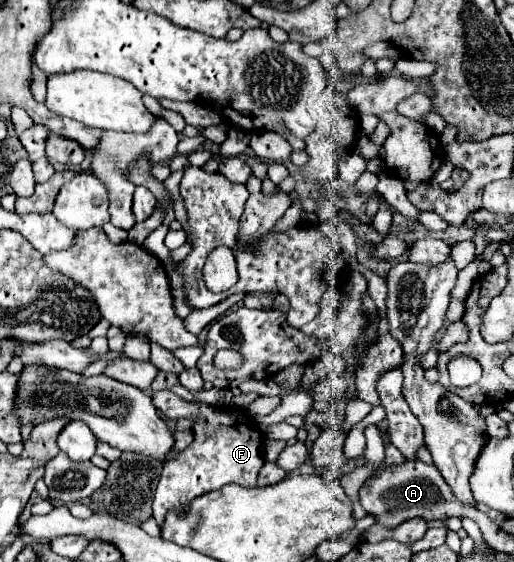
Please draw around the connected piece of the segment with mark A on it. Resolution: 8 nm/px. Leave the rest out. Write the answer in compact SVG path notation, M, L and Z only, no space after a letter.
M406 460L398 466L384 466L360 488L358 492L360 504L368 514L376 518L378 524L386 528L396 528L398 524L412 518L422 518L428 522L428 520L446 520L450 516L466 516L466 512L470 514L472 508L454 502L452 490L438 474L440 474L438 468L424 464L420 460Z

